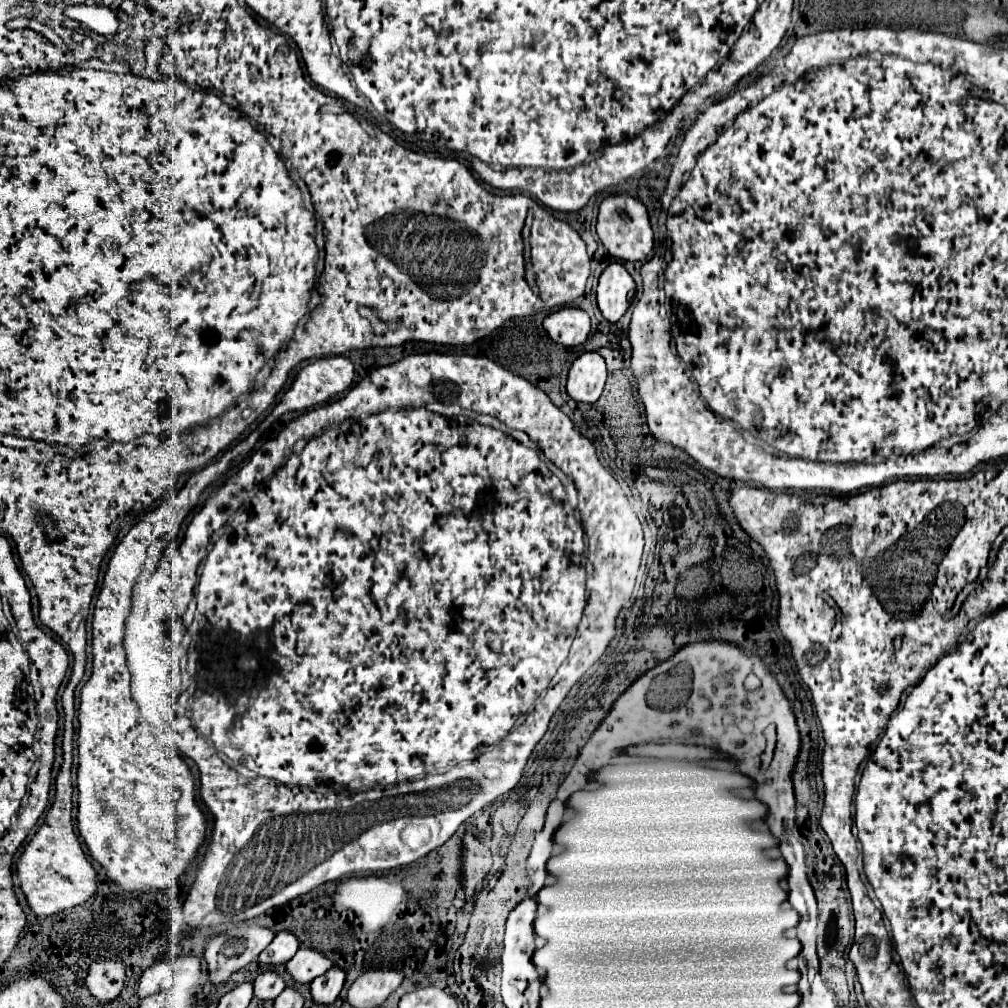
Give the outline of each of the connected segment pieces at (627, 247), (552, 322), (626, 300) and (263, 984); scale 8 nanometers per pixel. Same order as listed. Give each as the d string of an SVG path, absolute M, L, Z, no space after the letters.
M618 194L618 196L604 198L600 204L600 212L598 212L596 232L598 232L604 248L608 250L608 254L614 258L640 260L640 262L650 258L650 252L654 246L654 234L650 228L650 218L648 218L646 206L632 196Z
M562 308L544 318L544 330L562 346L578 346L588 338L590 316L580 308Z
M612 262L598 282L598 308L608 322L618 322L628 310L636 284L620 262Z
M264 968L254 980L254 996L260 1000L274 1000L284 988L286 988L284 978L272 968Z

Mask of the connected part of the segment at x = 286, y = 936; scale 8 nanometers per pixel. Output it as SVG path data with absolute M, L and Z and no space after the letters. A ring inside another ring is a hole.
M282 930L274 936L274 940L268 944L268 948L260 954L258 962L262 964L284 964L288 962L298 950L298 940L292 932Z

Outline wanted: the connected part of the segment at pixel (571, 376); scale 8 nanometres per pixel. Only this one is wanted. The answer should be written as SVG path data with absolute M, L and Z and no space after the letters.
M584 352L574 360L568 372L566 390L572 400L594 404L604 390L604 382L606 382L604 358L596 352Z

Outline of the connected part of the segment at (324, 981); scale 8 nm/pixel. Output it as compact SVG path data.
M332 966L326 974L318 976L316 980L312 980L310 988L312 988L312 998L318 1004L332 1004L346 980L346 970L340 966Z

